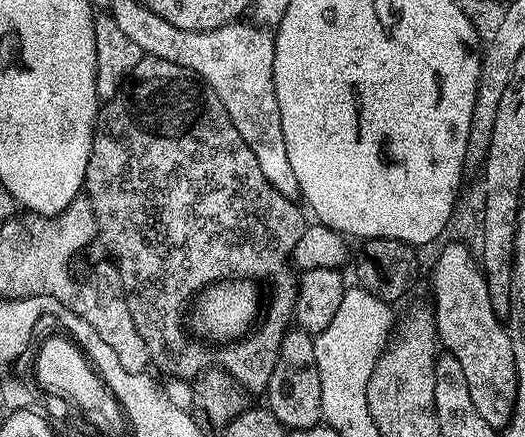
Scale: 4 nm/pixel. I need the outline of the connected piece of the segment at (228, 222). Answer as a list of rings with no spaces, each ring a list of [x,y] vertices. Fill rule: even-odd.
[[[142,55],[142,57],[141,57],[141,61],[140,61],[140,62],[139,62],[139,66],[135,66],[135,70],[131,70],[131,74],[130,74],[130,75],[129,75],[129,77],[127,77],[127,79],[125,79],[125,81],[124,81],[124,82],[123,82],[123,83],[122,83],[122,84],[121,84],[121,89],[119,89],[119,90],[118,90],[118,92],[117,92],[117,93],[116,93],[116,94],[115,94],[115,98],[111,98],[111,99],[110,99],[110,100],[107,100],[107,101],[104,101],[104,103],[102,103],[102,104],[101,104],[101,105],[100,105],[100,108],[99,108],[99,111],[98,111],[98,114],[97,114],[97,125],[95,125],[95,126],[94,126],[94,128],[93,128],[93,145],[92,145],[92,146],[91,146],[91,158],[90,158],[90,159],[89,159],[89,161],[88,161],[88,162],[87,162],[87,174],[86,174],[86,175],[85,175],[85,186],[84,186],[84,189],[83,189],[83,192],[84,192],[84,195],[85,195],[85,196],[86,196],[86,197],[87,197],[87,199],[88,199],[88,202],[89,202],[89,205],[90,205],[90,206],[91,206],[91,210],[92,210],[92,211],[93,211],[93,213],[94,213],[94,214],[95,214],[95,218],[96,218],[96,219],[97,219],[97,240],[98,240],[98,241],[99,241],[99,244],[102,244],[102,246],[103,246],[103,247],[105,247],[105,248],[106,248],[106,250],[107,250],[107,251],[109,251],[109,252],[106,252],[106,253],[107,253],[107,256],[108,256],[108,259],[110,259],[110,260],[112,260],[112,261],[113,261],[113,265],[114,265],[114,266],[115,266],[115,267],[117,267],[117,269],[118,269],[118,270],[119,270],[119,278],[120,278],[120,279],[121,279],[121,281],[122,281],[122,282],[123,282],[123,290],[124,290],[124,291],[125,291],[125,297],[126,297],[126,298],[127,298],[127,306],[128,306],[128,307],[129,307],[129,309],[130,309],[130,310],[131,310],[131,322],[135,322],[135,330],[139,330],[139,338],[143,338],[143,346],[147,346],[147,354],[148,354],[148,355],[149,355],[149,359],[150,359],[150,361],[151,361],[151,364],[152,364],[152,367],[153,367],[153,368],[154,368],[154,369],[155,369],[155,368],[156,368],[156,367],[157,367],[157,368],[158,368],[158,370],[159,370],[159,371],[161,371],[161,372],[166,372],[166,373],[165,373],[165,374],[164,374],[164,375],[165,375],[165,376],[166,376],[166,377],[169,377],[169,378],[172,378],[172,379],[174,379],[174,380],[188,380],[188,381],[190,381],[190,382],[192,382],[192,381],[194,381],[194,380],[196,380],[196,379],[197,379],[197,377],[198,377],[198,376],[200,376],[200,375],[201,375],[201,373],[203,373],[203,372],[207,372],[207,371],[209,371],[209,369],[210,369],[210,368],[212,368],[212,367],[214,367],[214,365],[216,365],[216,364],[218,364],[218,365],[220,365],[220,367],[222,367],[222,368],[224,368],[224,369],[225,369],[225,371],[227,371],[227,372],[230,372],[230,374],[232,374],[232,376],[234,376],[234,377],[235,377],[235,379],[236,379],[236,380],[237,380],[237,381],[239,381],[239,383],[240,383],[240,384],[242,384],[242,385],[243,385],[243,387],[244,387],[244,388],[245,388],[245,391],[246,391],[246,393],[249,393],[249,394],[254,394],[254,393],[253,393],[253,392],[261,392],[261,393],[264,393],[264,392],[265,392],[265,391],[266,391],[266,389],[268,389],[268,387],[269,387],[269,383],[270,383],[270,382],[271,382],[271,373],[273,373],[273,371],[274,371],[274,370],[275,370],[275,362],[279,362],[279,350],[280,350],[280,349],[281,349],[281,347],[282,347],[282,346],[283,346],[283,338],[284,338],[284,337],[285,337],[285,335],[286,335],[286,333],[288,333],[288,332],[289,332],[289,329],[290,329],[290,327],[291,327],[291,325],[292,325],[292,324],[293,324],[293,323],[294,323],[294,320],[295,320],[295,313],[296,313],[296,311],[297,311],[297,282],[298,282],[298,277],[297,277],[297,276],[296,276],[296,275],[295,275],[295,272],[294,272],[294,269],[293,269],[293,268],[292,268],[292,267],[291,267],[291,264],[290,264],[290,261],[289,261],[289,260],[288,260],[288,259],[287,259],[287,258],[289,258],[289,257],[292,257],[292,254],[293,254],[293,251],[294,251],[294,250],[295,250],[295,246],[296,246],[296,245],[297,245],[297,243],[298,243],[298,242],[299,242],[299,238],[303,238],[303,230],[304,230],[304,229],[305,229],[305,228],[306,228],[306,226],[307,226],[307,219],[306,219],[306,220],[305,220],[305,216],[306,216],[306,213],[305,213],[305,212],[304,212],[304,211],[303,211],[303,208],[302,208],[302,205],[301,205],[301,204],[300,204],[300,203],[297,203],[297,202],[296,202],[296,201],[295,201],[295,200],[294,200],[294,199],[291,199],[291,198],[290,198],[290,197],[287,197],[287,196],[284,196],[284,195],[283,195],[283,194],[279,194],[279,190],[275,190],[275,189],[274,189],[274,188],[273,188],[273,187],[272,187],[272,186],[271,186],[271,182],[267,182],[267,178],[263,178],[263,170],[259,170],[259,162],[255,162],[255,154],[251,154],[251,146],[247,146],[247,142],[243,142],[243,134],[239,134],[239,130],[235,130],[235,122],[231,122],[231,118],[230,118],[230,117],[229,117],[229,115],[228,115],[228,114],[227,114],[227,110],[223,110],[223,102],[219,102],[219,98],[218,98],[218,97],[217,97],[217,96],[216,96],[216,95],[215,95],[215,94],[214,94],[214,93],[213,93],[213,92],[212,92],[212,91],[211,91],[211,90],[210,90],[210,88],[209,88],[209,87],[207,87],[207,85],[205,85],[205,82],[204,82],[204,80],[202,80],[202,79],[201,79],[201,77],[200,77],[200,76],[196,76],[196,75],[195,75],[195,73],[194,73],[194,72],[192,72],[192,71],[191,71],[191,70],[187,70],[187,69],[186,69],[186,68],[184,68],[184,67],[183,67],[183,66],[175,66],[175,62],[163,62],[163,58],[155,58],[155,57],[154,57],[154,56],[147,56],[147,55]],[[257,276],[270,276],[270,278],[271,278],[271,279],[273,279],[273,297],[271,297],[271,298],[270,298],[270,300],[269,300],[269,309],[267,309],[267,310],[266,310],[266,312],[265,312],[265,309],[264,309],[264,312],[263,312],[263,319],[262,319],[262,320],[261,320],[261,321],[260,321],[260,323],[258,323],[258,324],[257,324],[257,325],[256,325],[256,327],[254,327],[254,328],[253,328],[253,329],[252,329],[252,331],[250,331],[250,332],[249,332],[249,333],[248,333],[248,334],[246,334],[246,335],[244,335],[244,336],[242,336],[242,337],[241,337],[241,338],[240,338],[240,339],[239,339],[239,340],[237,340],[237,341],[236,341],[236,342],[229,342],[229,343],[226,343],[226,344],[225,344],[225,345],[224,345],[224,346],[221,346],[221,347],[218,347],[218,348],[221,348],[221,349],[219,349],[219,350],[218,350],[218,352],[217,352],[217,356],[216,356],[216,354],[215,354],[215,353],[213,353],[213,352],[212,352],[212,350],[211,350],[211,349],[209,349],[209,348],[212,348],[212,347],[210,347],[210,345],[209,345],[209,344],[208,344],[208,343],[205,343],[205,342],[202,342],[202,341],[201,341],[201,340],[200,340],[200,339],[197,339],[197,338],[193,338],[193,341],[189,341],[189,336],[188,336],[188,334],[187,334],[187,333],[185,333],[185,324],[184,324],[184,322],[183,322],[183,321],[181,321],[181,319],[183,319],[183,318],[184,318],[184,316],[185,316],[185,319],[186,319],[186,316],[187,316],[187,309],[188,309],[188,308],[189,308],[189,307],[190,307],[190,304],[191,304],[191,301],[192,301],[192,300],[193,300],[193,299],[194,299],[194,297],[196,297],[196,296],[197,296],[197,295],[198,295],[198,294],[200,294],[200,293],[202,293],[202,292],[204,292],[204,291],[205,291],[205,289],[206,289],[206,288],[208,288],[208,287],[209,287],[209,285],[211,285],[211,284],[215,284],[215,283],[217,283],[217,281],[219,281],[219,280],[232,280],[232,279],[234,279],[234,278],[258,278],[258,277],[257,277]]]

